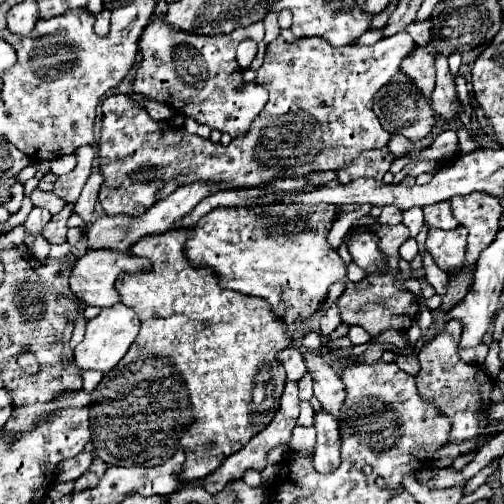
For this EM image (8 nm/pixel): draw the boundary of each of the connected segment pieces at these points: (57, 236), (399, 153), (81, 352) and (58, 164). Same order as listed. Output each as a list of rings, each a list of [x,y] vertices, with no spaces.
[[[66,204],[66,206],[64,206],[58,214],[54,214],[52,220],[46,224],[42,236],[44,236],[50,244],[62,244],[62,242],[66,242],[66,230],[68,230],[66,222],[68,222],[68,218],[70,218],[72,212],[74,212],[74,204]]]
[[[392,134],[388,148],[394,154],[394,158],[402,158],[404,154],[408,154],[412,150],[412,142],[410,142],[410,138],[406,138],[402,134]]]
[[[116,304],[112,308],[104,308],[96,318],[88,320],[84,340],[74,350],[74,362],[82,370],[98,370],[102,374],[110,372],[122,356],[128,352],[130,344],[136,340],[140,330],[140,320],[132,308],[126,308],[124,304]]]
[[[66,155],[51,161],[51,172],[57,176],[67,174],[72,171],[76,165],[76,158],[74,155]]]

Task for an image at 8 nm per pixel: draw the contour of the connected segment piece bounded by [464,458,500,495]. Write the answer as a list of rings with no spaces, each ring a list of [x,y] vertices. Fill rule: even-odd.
[[[496,458],[496,460],[493,460],[486,466],[486,468],[482,469],[478,474],[468,480],[464,488],[464,495],[471,494],[479,486],[487,482],[488,477],[495,471],[495,469],[498,469],[499,459],[500,458]]]

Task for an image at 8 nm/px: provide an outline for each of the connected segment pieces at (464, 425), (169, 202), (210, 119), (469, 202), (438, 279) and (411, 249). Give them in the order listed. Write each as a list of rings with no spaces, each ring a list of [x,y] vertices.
[[[450,320],[444,326],[444,330],[434,340],[424,344],[424,348],[418,352],[420,372],[414,376],[420,396],[426,402],[432,402],[452,422],[448,442],[458,444],[458,446],[466,440],[482,442],[482,434],[478,434],[480,430],[478,418],[488,410],[490,394],[494,390],[494,380],[486,374],[482,366],[466,364],[460,360],[456,352],[460,334],[462,334],[462,324],[458,324],[456,320]]]
[[[186,184],[182,188],[178,188],[176,192],[172,192],[170,196],[158,200],[152,208],[148,208],[142,216],[126,216],[126,214],[120,214],[120,216],[100,216],[98,220],[94,220],[90,224],[90,228],[86,230],[84,238],[86,238],[86,246],[88,248],[114,248],[114,250],[122,250],[126,252],[128,246],[134,242],[134,240],[140,240],[142,236],[148,236],[148,234],[162,234],[166,232],[168,228],[172,228],[182,216],[186,216],[202,198],[206,198],[210,194],[210,188],[206,188],[206,184]]]
[[[156,16],[142,32],[138,48],[142,62],[136,72],[134,92],[146,94],[152,100],[172,106],[176,112],[192,116],[200,124],[228,132],[232,138],[248,132],[252,120],[262,112],[268,92],[256,84],[244,84],[236,62],[236,46],[250,36],[260,42],[264,38],[264,24],[254,22],[248,28],[238,28],[232,34],[190,34],[176,30],[164,16]]]
[[[474,192],[474,194],[468,194],[468,196],[454,196],[450,200],[452,204],[452,212],[454,212],[454,218],[458,220],[460,226],[464,226],[468,230],[468,252],[466,252],[466,266],[462,270],[466,270],[468,266],[472,266],[478,258],[478,254],[490,244],[490,240],[496,236],[496,232],[500,230],[498,222],[500,222],[500,216],[502,216],[502,206],[500,206],[500,200],[498,198],[492,198],[492,196],[486,196],[482,192]]]
[[[428,251],[423,256],[422,261],[427,281],[437,294],[443,296],[447,292],[448,273],[436,266],[434,259]]]
[[[408,238],[408,240],[400,246],[400,256],[410,262],[416,254],[418,254],[418,242],[416,242],[416,238]]]

